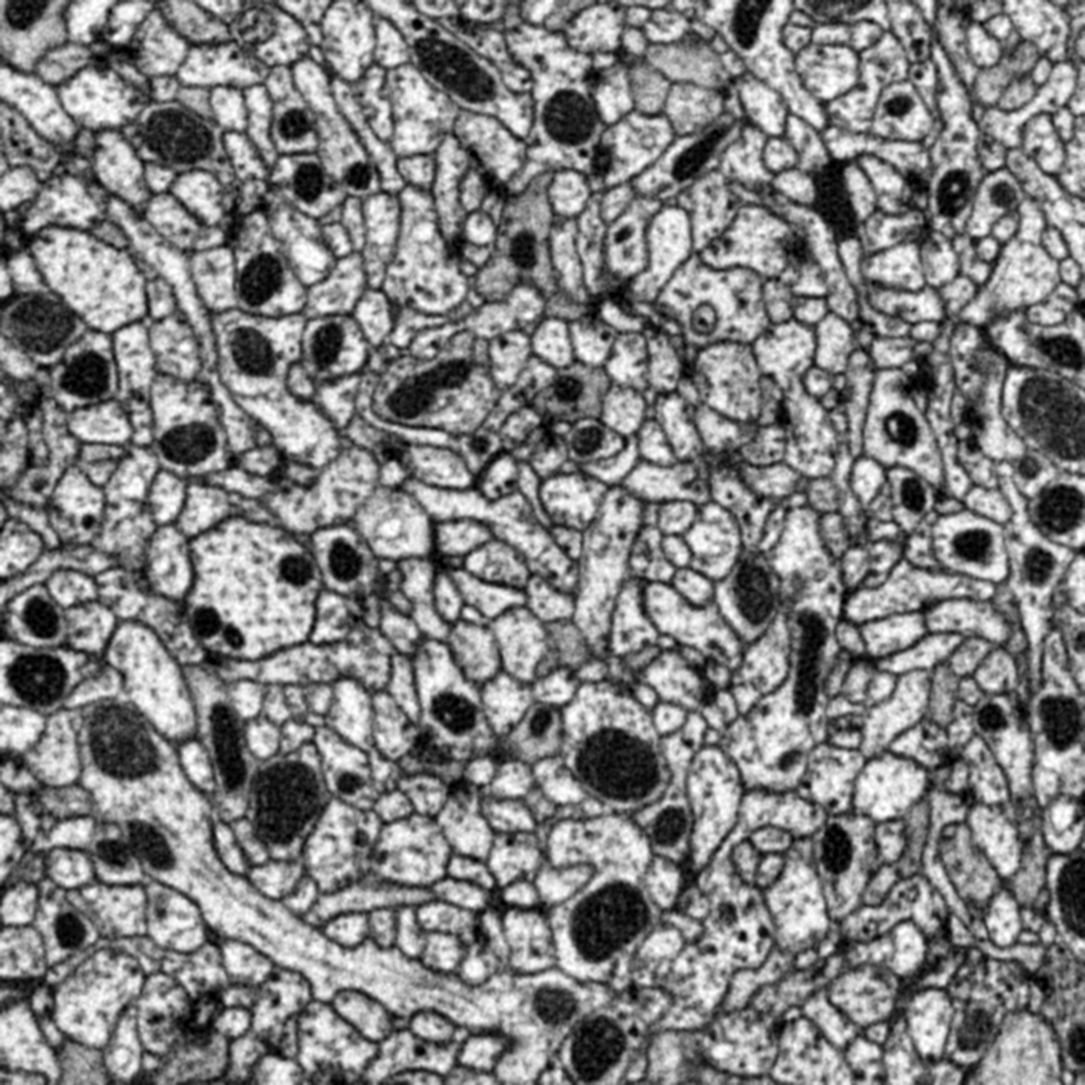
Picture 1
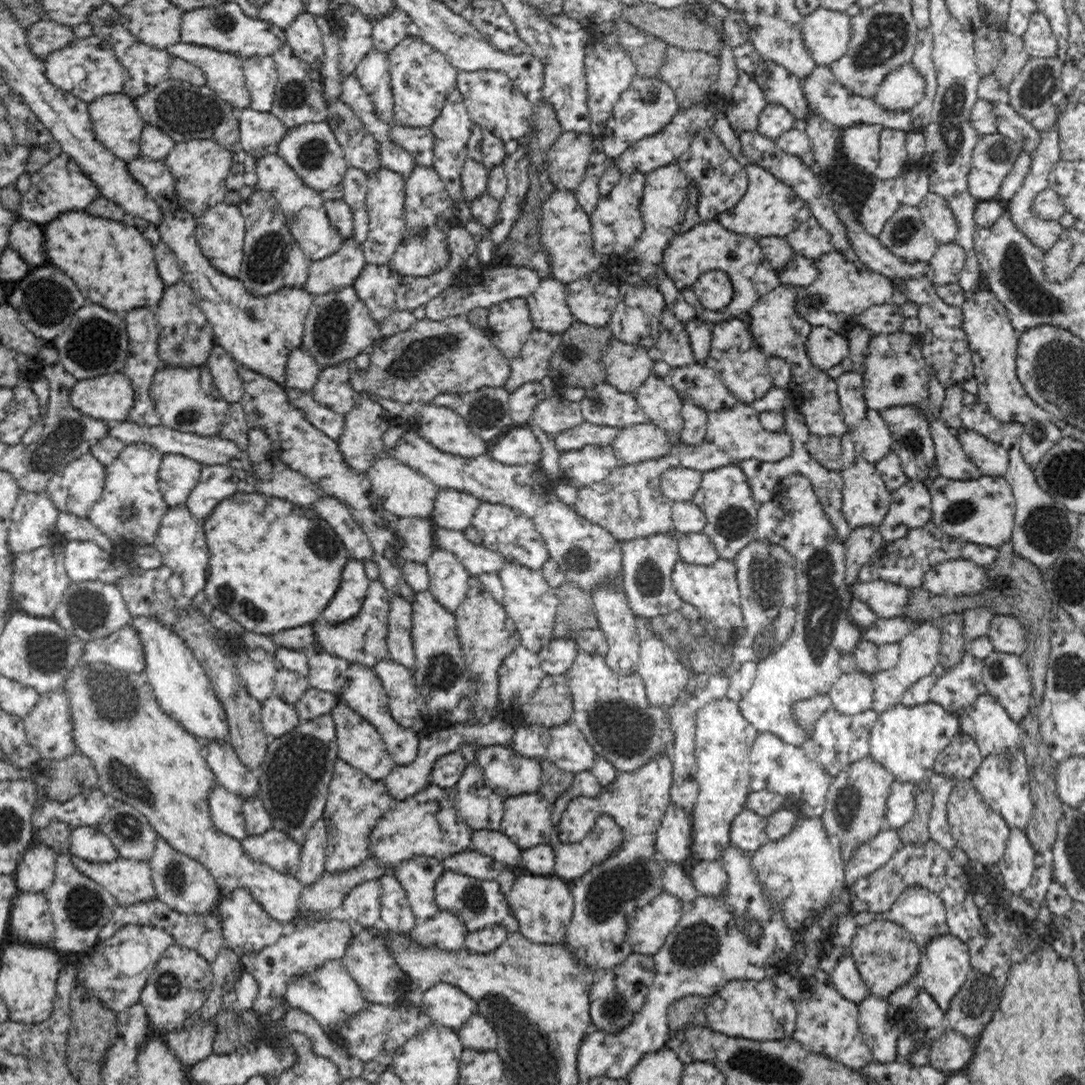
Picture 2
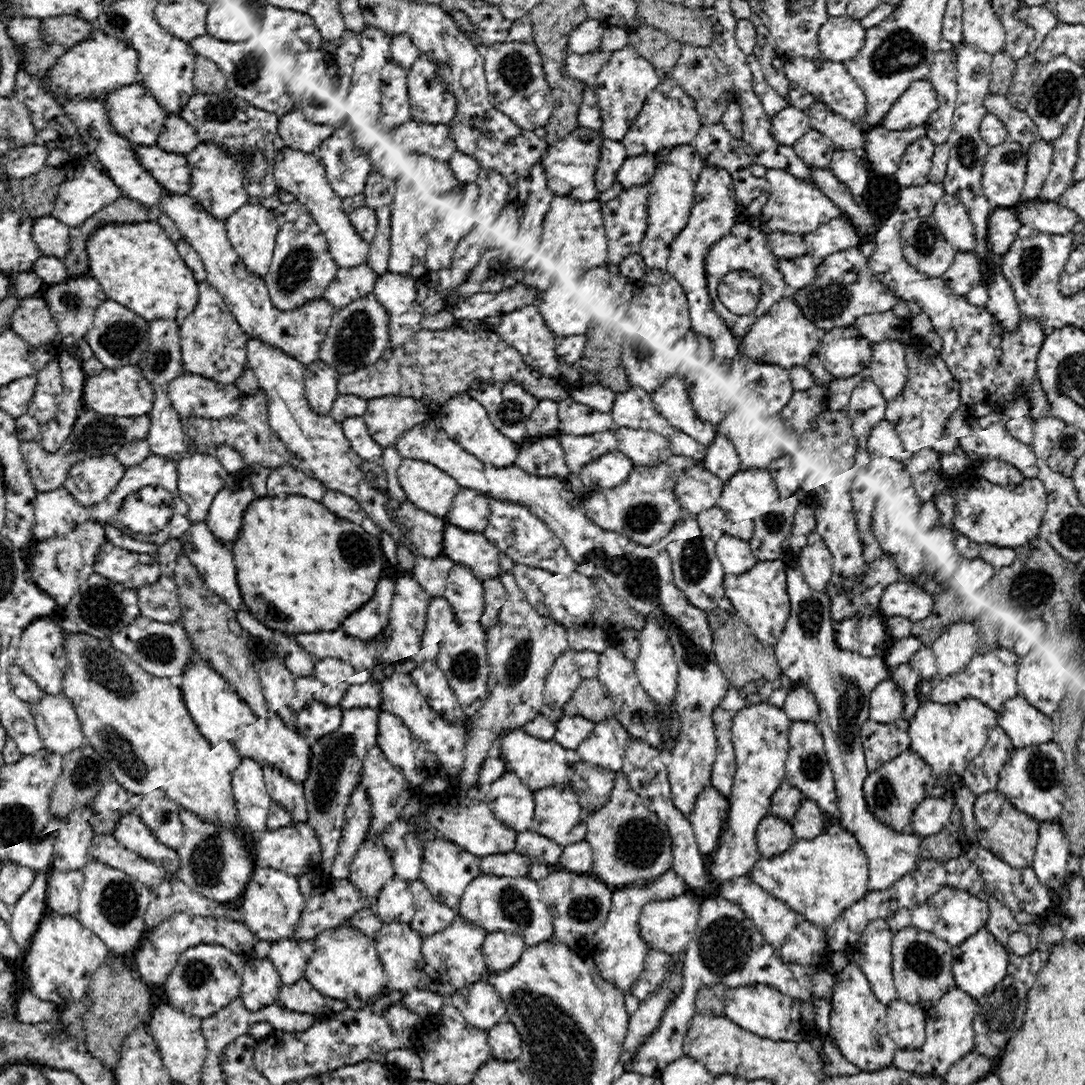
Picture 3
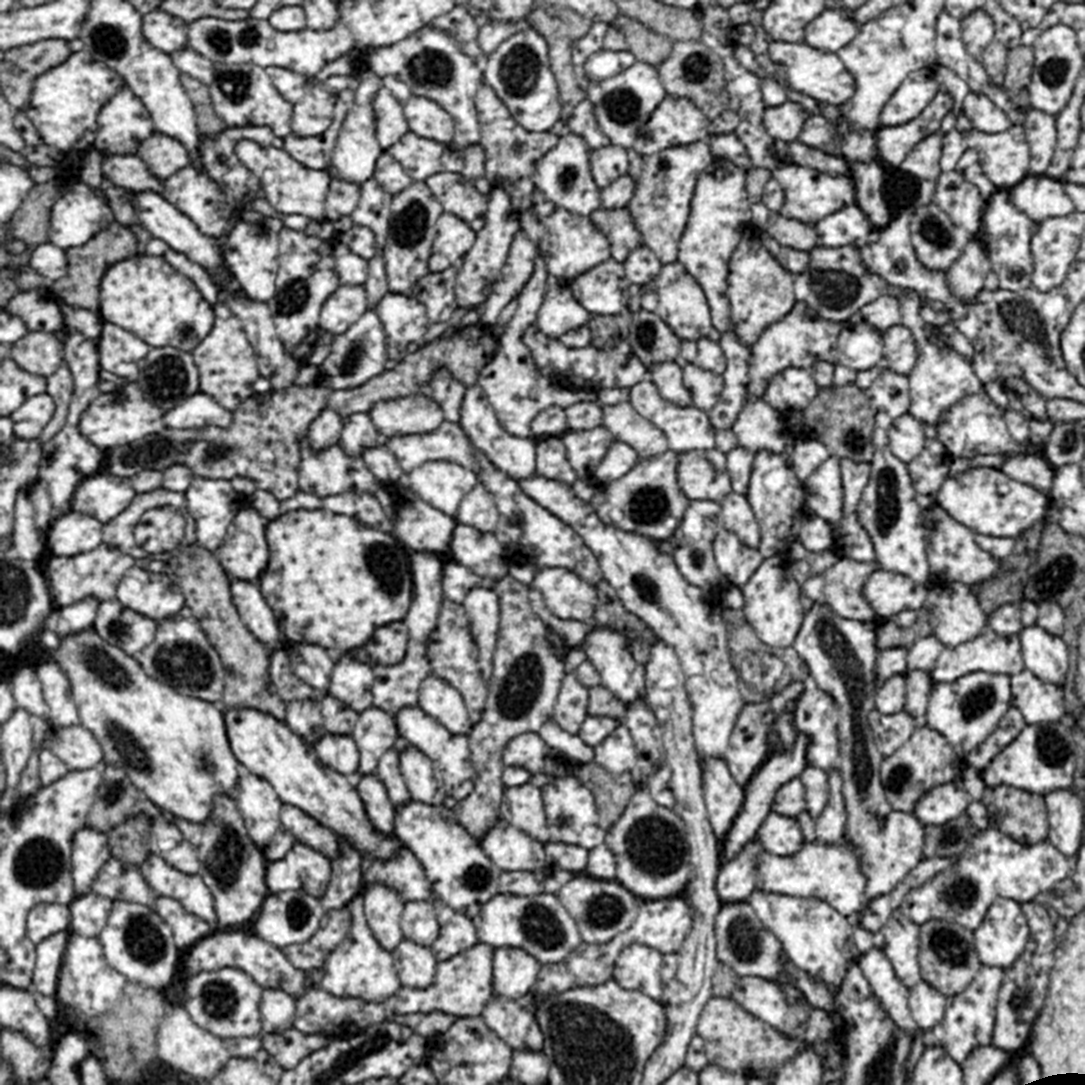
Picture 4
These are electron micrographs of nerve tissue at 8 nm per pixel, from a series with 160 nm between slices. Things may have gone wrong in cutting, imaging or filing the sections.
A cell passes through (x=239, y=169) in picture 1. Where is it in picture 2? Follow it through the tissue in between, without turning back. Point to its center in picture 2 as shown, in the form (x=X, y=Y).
(x=260, y=133)

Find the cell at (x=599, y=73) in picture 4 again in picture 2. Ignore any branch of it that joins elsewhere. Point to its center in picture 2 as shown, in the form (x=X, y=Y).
(x=453, y=35)

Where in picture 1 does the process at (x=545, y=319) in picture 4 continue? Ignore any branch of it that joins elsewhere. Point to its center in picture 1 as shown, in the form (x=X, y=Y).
(x=551, y=342)

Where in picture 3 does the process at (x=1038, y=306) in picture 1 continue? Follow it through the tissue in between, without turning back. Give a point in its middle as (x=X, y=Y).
(x=1084, y=261)

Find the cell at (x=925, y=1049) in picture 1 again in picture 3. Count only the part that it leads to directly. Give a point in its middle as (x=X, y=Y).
(x=978, y=963)

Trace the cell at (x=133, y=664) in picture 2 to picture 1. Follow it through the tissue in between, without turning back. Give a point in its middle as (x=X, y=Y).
(x=105, y=686)

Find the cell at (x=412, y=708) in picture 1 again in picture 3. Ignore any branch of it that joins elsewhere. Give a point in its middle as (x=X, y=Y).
(x=402, y=650)

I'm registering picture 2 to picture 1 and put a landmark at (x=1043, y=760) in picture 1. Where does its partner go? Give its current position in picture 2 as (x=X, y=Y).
(x=1048, y=722)

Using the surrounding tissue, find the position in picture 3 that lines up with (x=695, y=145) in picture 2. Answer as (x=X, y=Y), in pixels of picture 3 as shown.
(x=710, y=146)

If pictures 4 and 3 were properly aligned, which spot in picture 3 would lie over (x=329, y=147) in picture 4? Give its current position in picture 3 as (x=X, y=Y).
(x=340, y=135)

